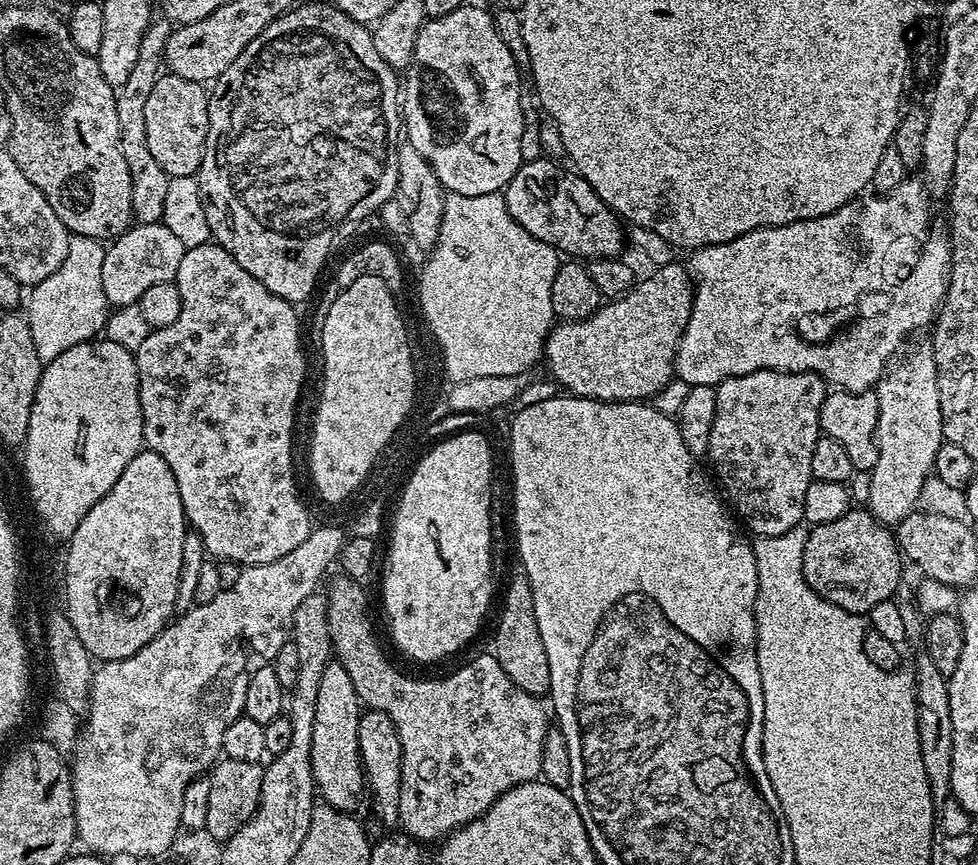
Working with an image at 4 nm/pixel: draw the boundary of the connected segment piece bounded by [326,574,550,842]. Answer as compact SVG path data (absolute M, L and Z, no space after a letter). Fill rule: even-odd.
M343 574L337 575L337 580L333 582L329 588L326 588L326 595L328 598L328 621L330 622L330 638L332 639L332 651L334 653L335 659L339 661L339 663L344 665L344 669L346 670L346 674L350 674L350 682L354 682L354 690L358 694L358 698L360 699L361 705L365 709L371 710L373 712L381 712L382 714L386 714L392 722L394 722L394 726L398 730L398 738L402 742L402 766L400 769L402 770L402 778L400 779L400 797L398 798L398 814L400 815L399 827L402 829L403 835L410 836L414 840L419 840L421 842L439 842L449 836L452 833L458 831L459 828L466 827L471 820L478 819L479 816L483 814L486 810L490 810L490 806L498 797L502 794L506 794L510 791L514 786L518 786L519 784L529 784L532 780L537 779L541 775L540 767L544 764L544 739L548 736L548 720L550 724L550 716L544 713L544 708L542 705L541 697L531 696L530 694L526 694L526 690L520 689L519 686L514 686L514 682L510 682L510 674L506 674L506 670L502 670L502 666L499 662L497 662L495 655L488 654L488 656L476 656L472 661L469 662L465 668L460 668L457 672L452 672L449 676L440 676L437 680L415 680L412 676L407 676L404 672L399 672L398 669L395 668L394 665L388 661L388 656L386 653L380 649L380 644L376 641L376 636L372 633L372 616L368 613L368 596L364 593L365 585L361 583L359 580L351 580L348 576Z

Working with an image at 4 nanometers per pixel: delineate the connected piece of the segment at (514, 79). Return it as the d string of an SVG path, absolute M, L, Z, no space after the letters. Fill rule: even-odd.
M462 6L458 10L450 10L450 14L442 14L442 18L425 19L418 34L418 42L414 42L412 60L402 76L402 128L406 133L407 143L412 144L414 150L418 150L418 154L426 158L426 162L430 162L438 182L448 192L467 196L494 194L507 188L510 178L514 178L514 174L520 169L524 155L522 154L523 114L519 101L519 82L519 68L510 50L506 48L505 42L502 42L499 37L498 30L495 29L493 13L489 9Z

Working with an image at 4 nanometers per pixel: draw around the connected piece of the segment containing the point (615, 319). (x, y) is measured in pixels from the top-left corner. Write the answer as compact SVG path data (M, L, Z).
M679 262L661 264L653 276L633 283L627 292L601 303L600 309L590 318L565 320L557 323L544 342L543 359L548 360L551 379L557 385L564 384L563 391L573 396L585 396L587 400L631 400L648 402L658 395L674 378L676 351L686 322L692 313L694 280L689 269Z

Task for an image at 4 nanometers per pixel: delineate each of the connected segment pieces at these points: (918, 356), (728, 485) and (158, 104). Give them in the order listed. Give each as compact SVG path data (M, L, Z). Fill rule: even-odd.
M924 342L913 352L906 352L881 376L874 389L878 398L878 462L874 462L867 477L866 508L881 524L889 526L900 524L906 514L917 511L919 504L916 503L924 492L928 475L933 475L936 455L945 441L942 406L938 398L938 370L932 345Z
M763 368L745 376L726 378L721 384L715 385L715 390L716 417L706 460L712 463L711 471L727 503L734 512L736 507L735 515L742 524L744 519L743 527L748 527L753 537L786 534L786 530L801 527L806 490L813 481L810 461L814 446L822 435L820 411L824 397L830 391L829 385L817 372L775 372Z
M171 74L156 77L154 90L146 98L146 146L154 154L158 166L170 178L195 176L206 154L208 133L208 98L205 85L199 80L187 80Z

